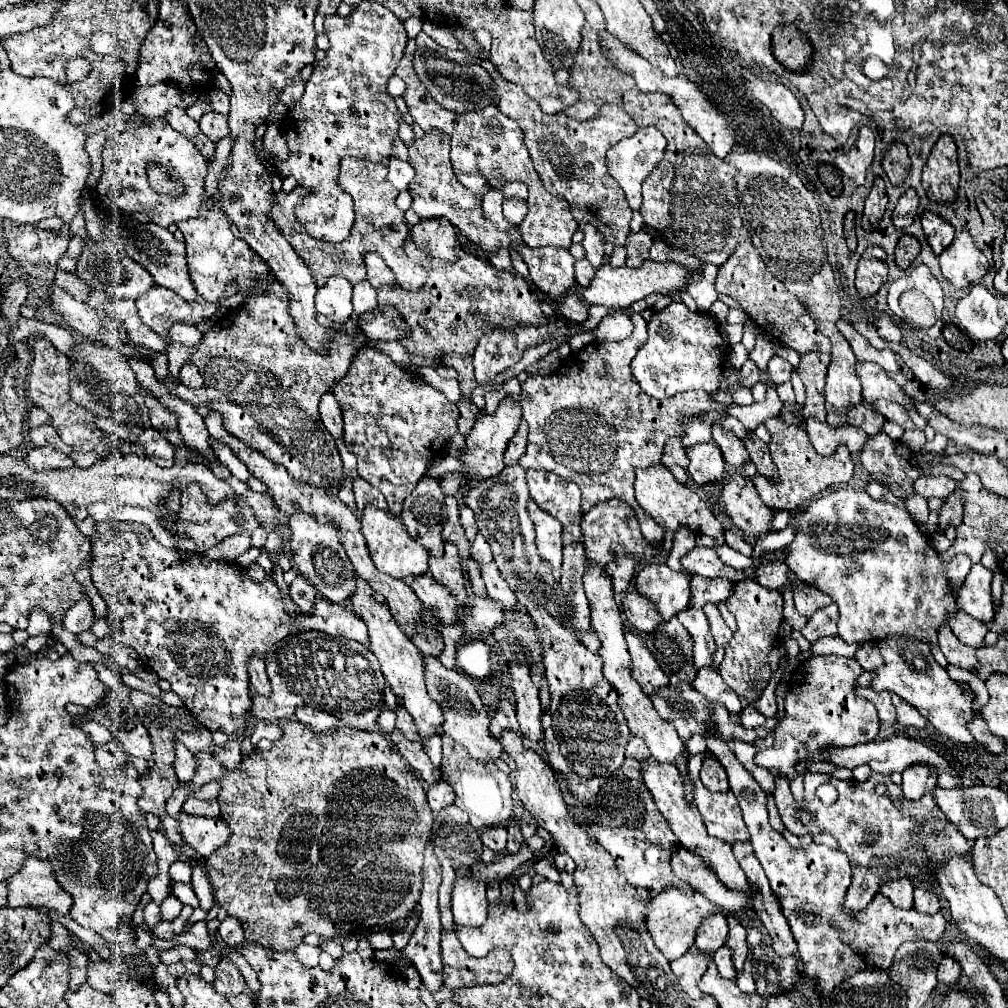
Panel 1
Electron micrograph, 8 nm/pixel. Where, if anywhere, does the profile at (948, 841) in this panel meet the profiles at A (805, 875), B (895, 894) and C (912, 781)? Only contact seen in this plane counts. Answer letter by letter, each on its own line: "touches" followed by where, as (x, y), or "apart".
A: touches (849, 886)
B: touches (894, 879)
C: touches (912, 799)

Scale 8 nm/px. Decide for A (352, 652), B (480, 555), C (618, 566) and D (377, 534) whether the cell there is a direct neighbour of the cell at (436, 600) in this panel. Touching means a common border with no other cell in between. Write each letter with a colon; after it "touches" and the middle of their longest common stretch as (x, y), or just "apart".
A: apart
B: apart
C: apart
D: touches (417, 577)

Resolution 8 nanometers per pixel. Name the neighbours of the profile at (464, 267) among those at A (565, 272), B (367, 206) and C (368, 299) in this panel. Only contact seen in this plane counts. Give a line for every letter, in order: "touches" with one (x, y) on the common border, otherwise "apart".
A: touches (534, 285)
B: touches (391, 269)
C: touches (375, 291)

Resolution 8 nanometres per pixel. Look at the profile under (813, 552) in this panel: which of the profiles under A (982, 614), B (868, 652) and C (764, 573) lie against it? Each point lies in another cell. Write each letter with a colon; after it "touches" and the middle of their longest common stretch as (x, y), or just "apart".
A: touches (965, 577)
B: touches (869, 642)
C: touches (786, 565)

